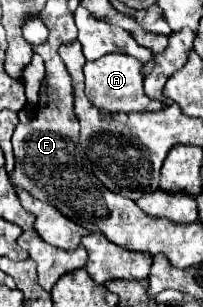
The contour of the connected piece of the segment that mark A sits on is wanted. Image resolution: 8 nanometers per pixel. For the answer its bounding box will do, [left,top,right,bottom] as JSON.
[84,54,164,112]

